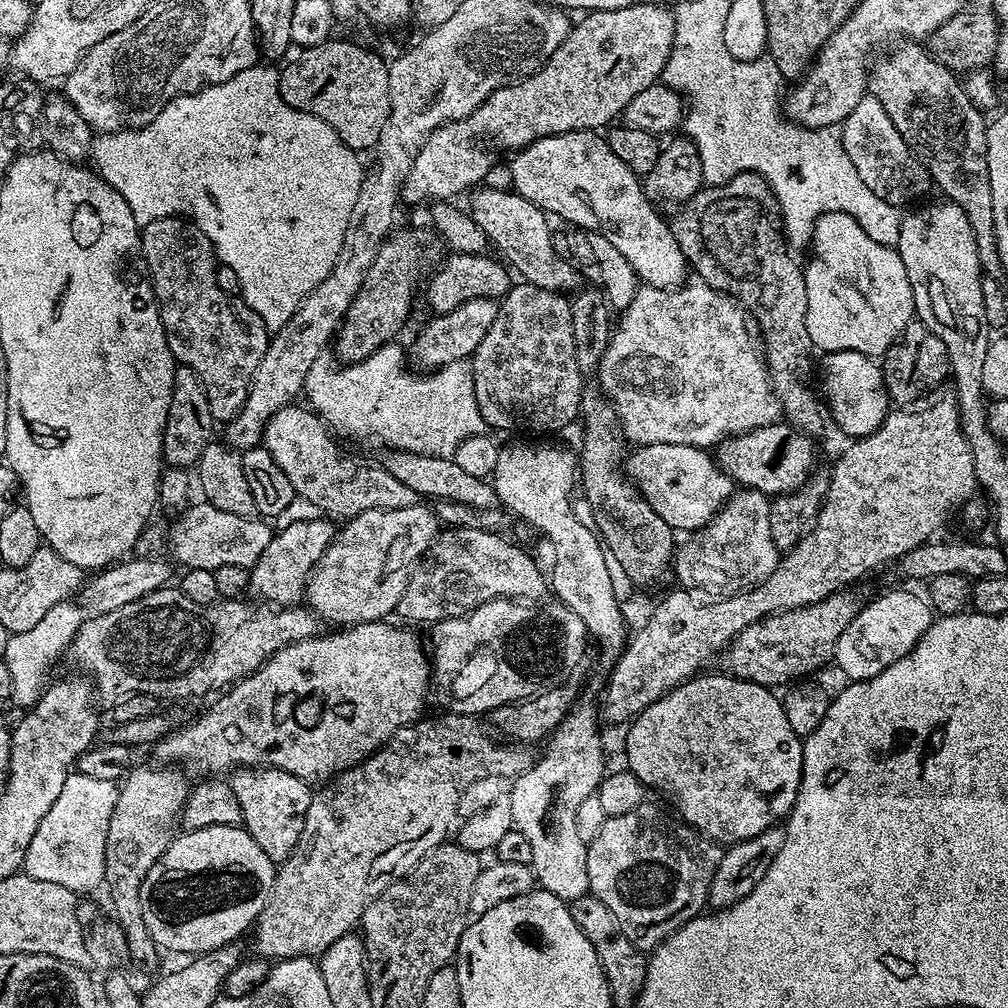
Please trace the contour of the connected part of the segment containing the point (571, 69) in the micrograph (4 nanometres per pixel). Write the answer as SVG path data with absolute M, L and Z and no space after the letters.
M638 2L634 6L618 10L589 12L583 17L585 20L580 20L577 24L575 21L562 46L554 50L544 67L539 68L533 76L494 90L494 94L490 94L490 98L486 98L486 102L482 102L482 106L478 106L469 116L461 120L452 120L429 134L414 158L414 164L410 166L410 174L404 179L403 203L420 204L423 200L451 201L454 198L452 196L458 195L459 192L467 193L475 189L483 181L480 179L492 168L492 156L484 152L484 139L492 140L496 148L519 150L538 138L556 136L560 132L600 130L611 125L615 121L612 119L615 116L617 119L623 113L634 94L642 94L642 90L646 90L663 77L666 58L670 56L672 49L672 13L671 7L663 8L660 4Z

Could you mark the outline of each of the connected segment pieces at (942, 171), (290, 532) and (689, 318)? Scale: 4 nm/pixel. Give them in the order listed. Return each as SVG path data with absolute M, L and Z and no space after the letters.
M919 43L901 44L904 45L897 52L871 65L867 95L882 102L882 110L890 114L894 130L902 134L912 155L928 172L929 181L935 187L937 184L970 222L983 275L1003 281L1006 274L996 250L994 198L990 194L990 174L986 166L988 124L985 113L966 98L957 73L940 64L928 50L920 49Z
M321 518L314 521L294 522L286 529L273 535L270 546L262 550L262 558L250 569L250 588L260 595L261 601L272 606L296 606L304 596L304 585L322 554L336 537L337 525L331 519Z
M691 282L685 283L679 290L640 286L634 294L633 301L630 302L628 308L619 313L618 317L620 317L620 325L617 328L615 325L611 329L608 345L598 365L601 388L599 391L603 393L608 403L611 404L615 412L615 419L618 421L623 435L629 441L632 439L633 445L670 442L671 444L693 444L695 448L708 450L719 444L727 436L736 436L739 432L749 432L767 424L777 423L781 419L780 403L776 400L774 393L772 393L771 382L768 380L768 368L764 361L763 351L758 350L758 340L754 335L750 316L733 296L728 295L727 291L712 289L701 282L694 282L694 284L691 284Z

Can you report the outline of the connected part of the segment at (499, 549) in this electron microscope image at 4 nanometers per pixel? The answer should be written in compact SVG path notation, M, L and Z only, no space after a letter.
M445 527L428 551L420 557L419 564L412 570L406 590L402 590L402 598L398 598L395 610L397 617L404 620L428 620L435 622L451 616L464 616L478 606L491 600L515 600L536 602L546 590L546 576L540 573L536 560L528 552L523 552L516 544L511 544L504 536L496 532L488 532L483 528Z

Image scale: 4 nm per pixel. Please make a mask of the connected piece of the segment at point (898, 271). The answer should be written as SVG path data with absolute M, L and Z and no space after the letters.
M827 212L816 219L811 252L812 257L802 271L806 288L805 324L813 349L821 353L854 350L873 358L883 357L906 326L913 323L916 311L910 278L906 278L906 266L902 266L899 252L895 247L874 242L854 217L845 212Z

